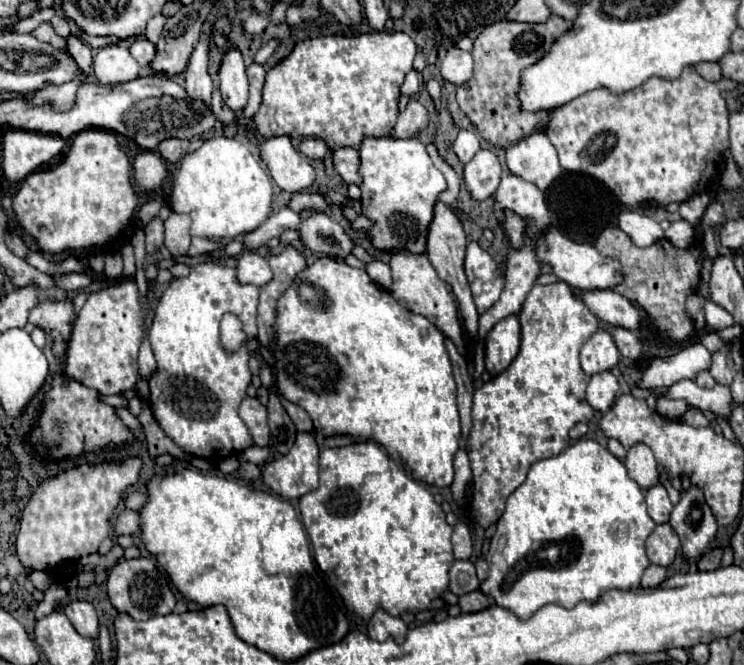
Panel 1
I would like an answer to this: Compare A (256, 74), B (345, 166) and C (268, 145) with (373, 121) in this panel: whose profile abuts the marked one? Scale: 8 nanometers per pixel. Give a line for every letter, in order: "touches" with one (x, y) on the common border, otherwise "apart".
A: touches (261, 96)
B: touches (345, 146)
C: touches (279, 135)

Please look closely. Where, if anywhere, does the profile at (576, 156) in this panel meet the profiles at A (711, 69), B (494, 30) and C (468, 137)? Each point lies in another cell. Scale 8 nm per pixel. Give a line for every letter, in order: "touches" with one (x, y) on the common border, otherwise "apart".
A: touches (703, 76)
B: touches (549, 119)
C: apart

